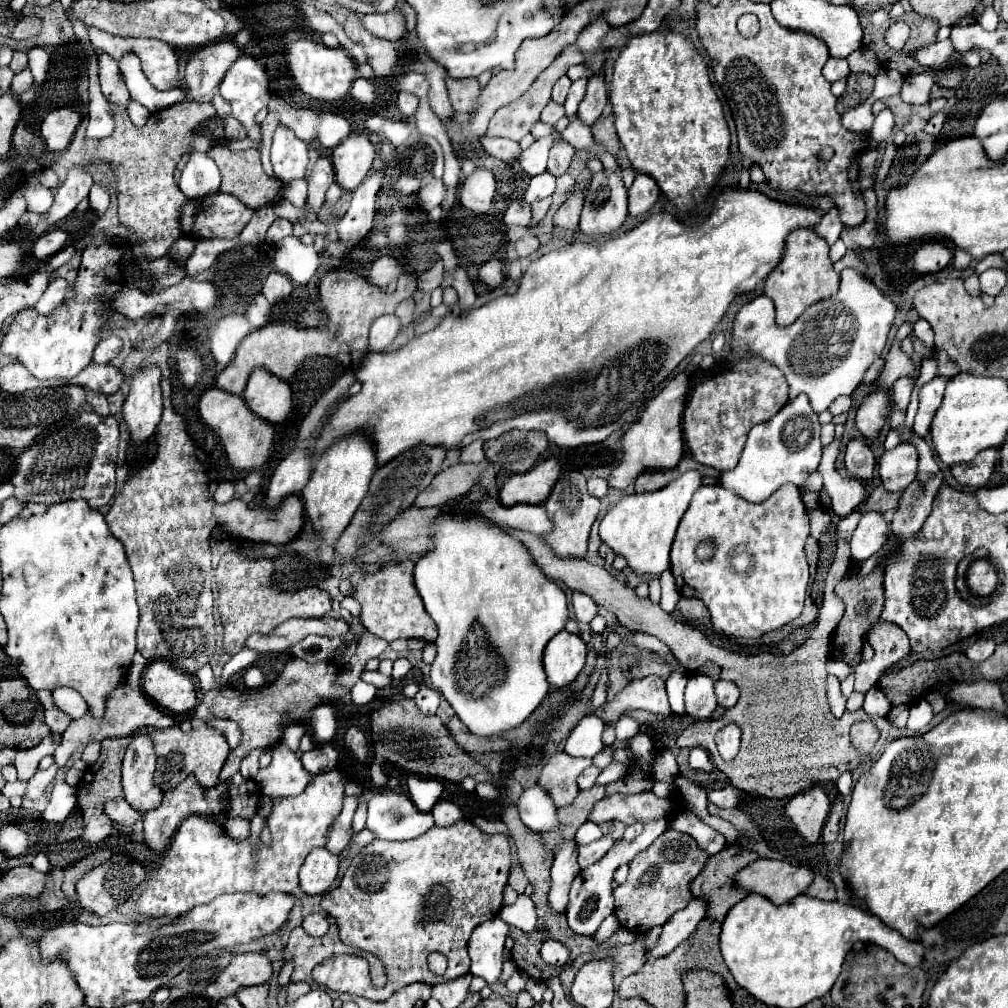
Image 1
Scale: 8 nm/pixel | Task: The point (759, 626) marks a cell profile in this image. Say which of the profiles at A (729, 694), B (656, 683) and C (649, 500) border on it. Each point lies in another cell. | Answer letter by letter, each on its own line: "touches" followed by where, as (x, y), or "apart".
A: apart
B: apart
C: touches (678, 525)

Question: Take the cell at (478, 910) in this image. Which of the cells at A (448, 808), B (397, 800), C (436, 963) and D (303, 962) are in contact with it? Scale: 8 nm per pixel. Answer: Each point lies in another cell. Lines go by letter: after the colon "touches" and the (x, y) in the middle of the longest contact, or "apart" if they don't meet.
A: touches (448, 824)
B: touches (405, 839)
C: touches (431, 970)
D: touches (342, 940)

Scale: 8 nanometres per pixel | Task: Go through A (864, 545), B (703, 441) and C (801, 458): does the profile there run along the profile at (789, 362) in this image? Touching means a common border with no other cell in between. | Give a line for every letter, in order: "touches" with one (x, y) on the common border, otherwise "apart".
A: apart
B: touches (774, 366)
C: touches (808, 402)

